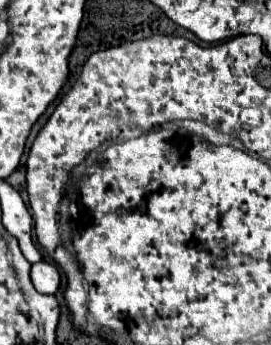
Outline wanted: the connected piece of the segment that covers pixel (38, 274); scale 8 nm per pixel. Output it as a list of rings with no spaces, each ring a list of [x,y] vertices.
[[[40,261],[32,265],[32,283],[40,293],[56,293],[60,287],[58,267],[48,261]]]

